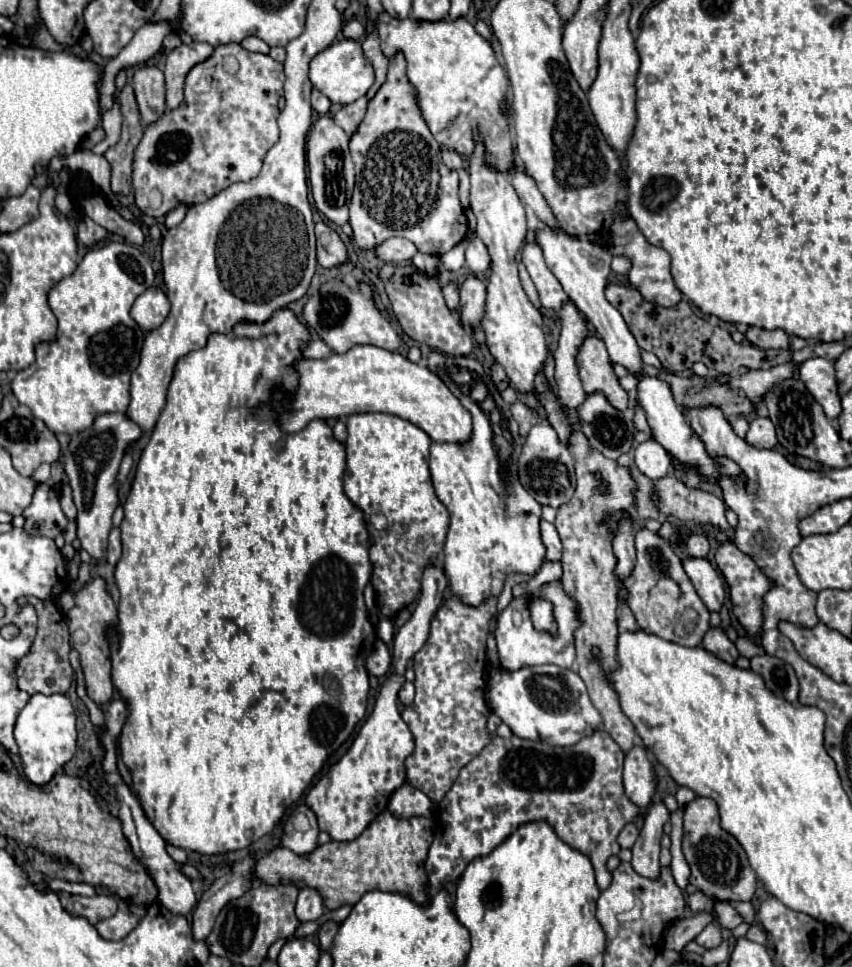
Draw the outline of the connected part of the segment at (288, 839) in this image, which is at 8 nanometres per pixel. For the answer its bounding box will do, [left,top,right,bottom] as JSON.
[281,810,319,856]

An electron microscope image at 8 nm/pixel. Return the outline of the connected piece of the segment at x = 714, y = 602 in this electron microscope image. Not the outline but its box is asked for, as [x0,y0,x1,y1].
[683,558,725,612]

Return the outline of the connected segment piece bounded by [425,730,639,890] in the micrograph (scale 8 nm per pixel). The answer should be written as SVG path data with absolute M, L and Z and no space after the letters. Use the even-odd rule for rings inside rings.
M597 730L595 734L583 738L573 746L551 746L541 740L523 740L517 736L493 736L491 742L483 748L483 752L473 762L461 768L455 788L445 796L445 800L439 802L439 818L443 832L439 832L433 840L425 862L429 886L439 888L445 882L455 882L469 864L469 860L489 854L489 850L493 850L509 834L513 834L519 824L531 820L547 820L557 830L563 842L589 856L589 860L593 862L599 890L607 890L611 884L611 872L605 864L609 856L617 850L617 836L623 826L633 822L633 818L639 814L639 806L625 796L623 760L623 750L605 730ZM501 810L505 810L505 816L511 818L511 824L499 824L503 820Z

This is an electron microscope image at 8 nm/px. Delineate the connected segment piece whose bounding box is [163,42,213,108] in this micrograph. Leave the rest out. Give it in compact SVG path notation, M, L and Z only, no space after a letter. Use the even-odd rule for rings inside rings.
M193 42L189 46L181 44L179 48L167 54L165 62L165 84L167 84L167 108L177 108L183 102L183 88L189 70L213 56L213 46L205 42Z

